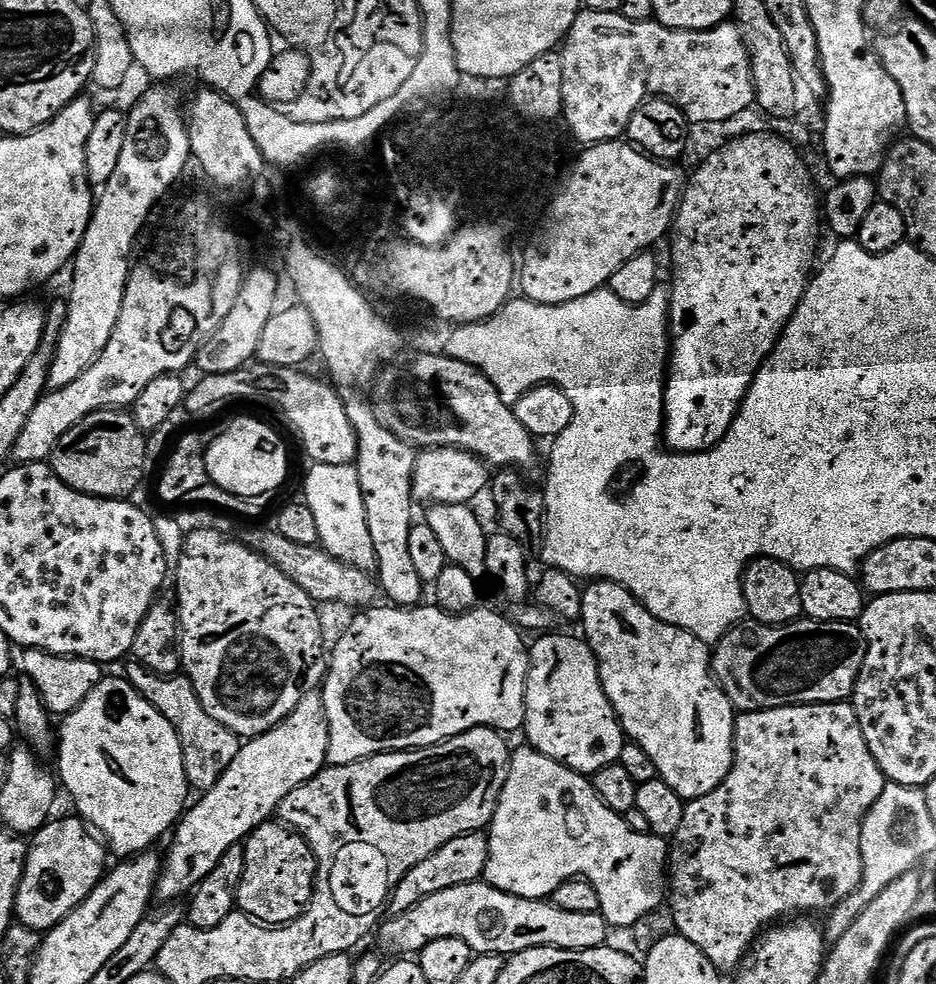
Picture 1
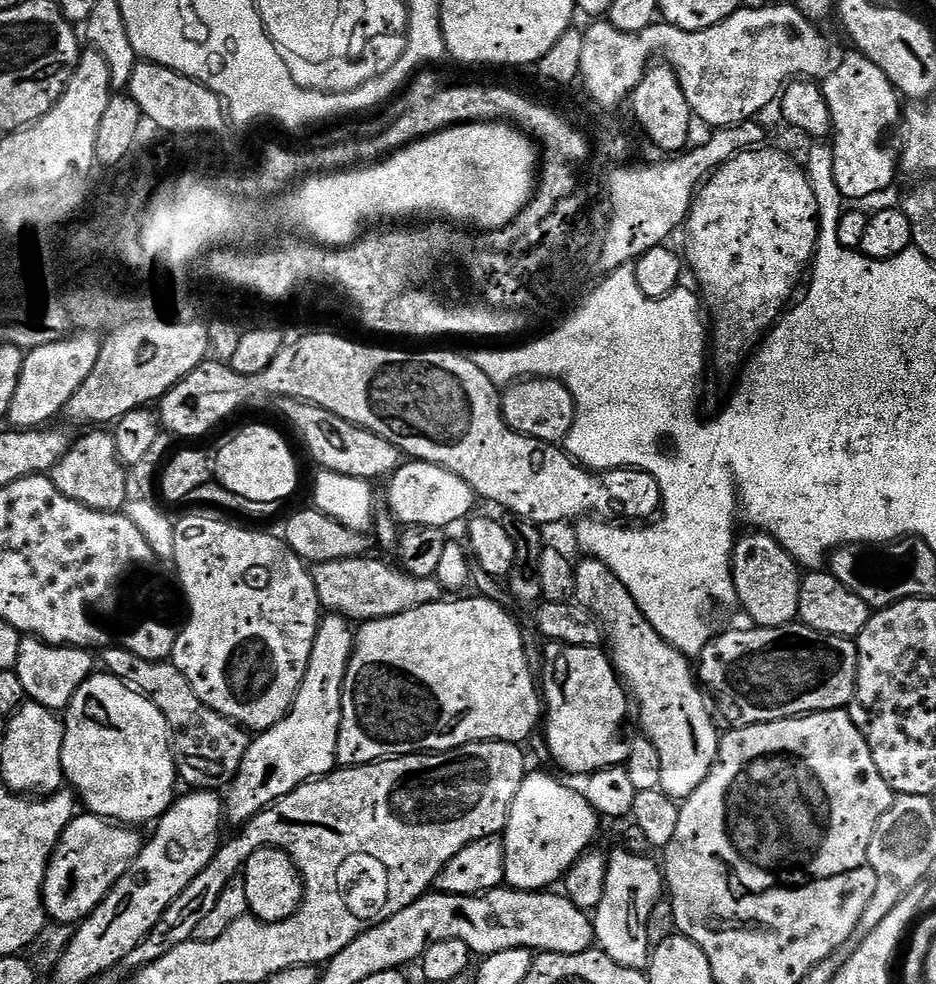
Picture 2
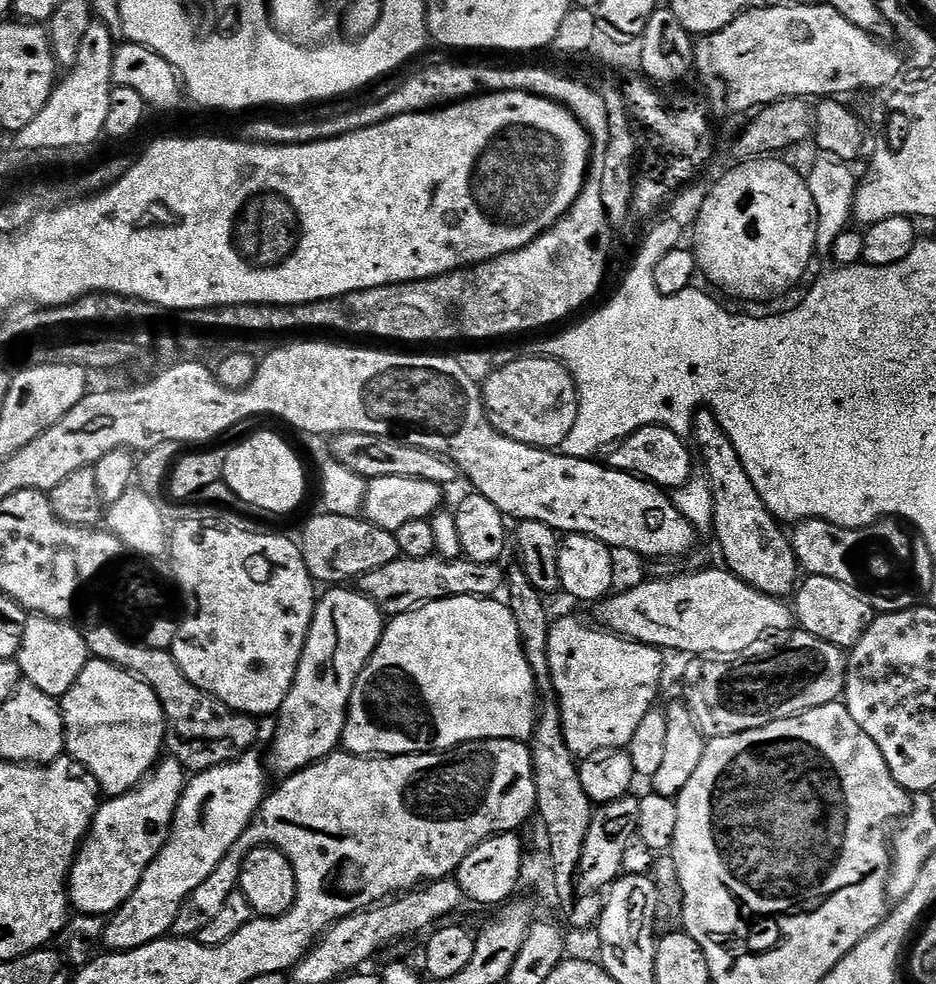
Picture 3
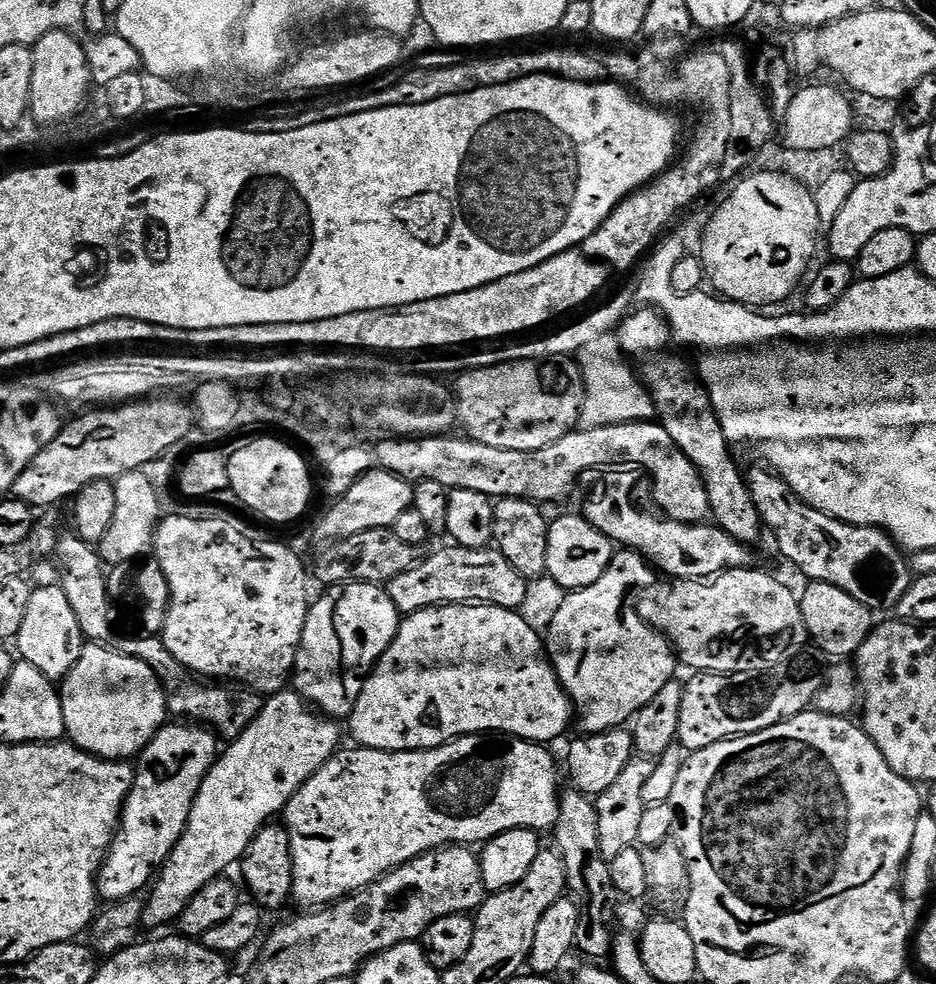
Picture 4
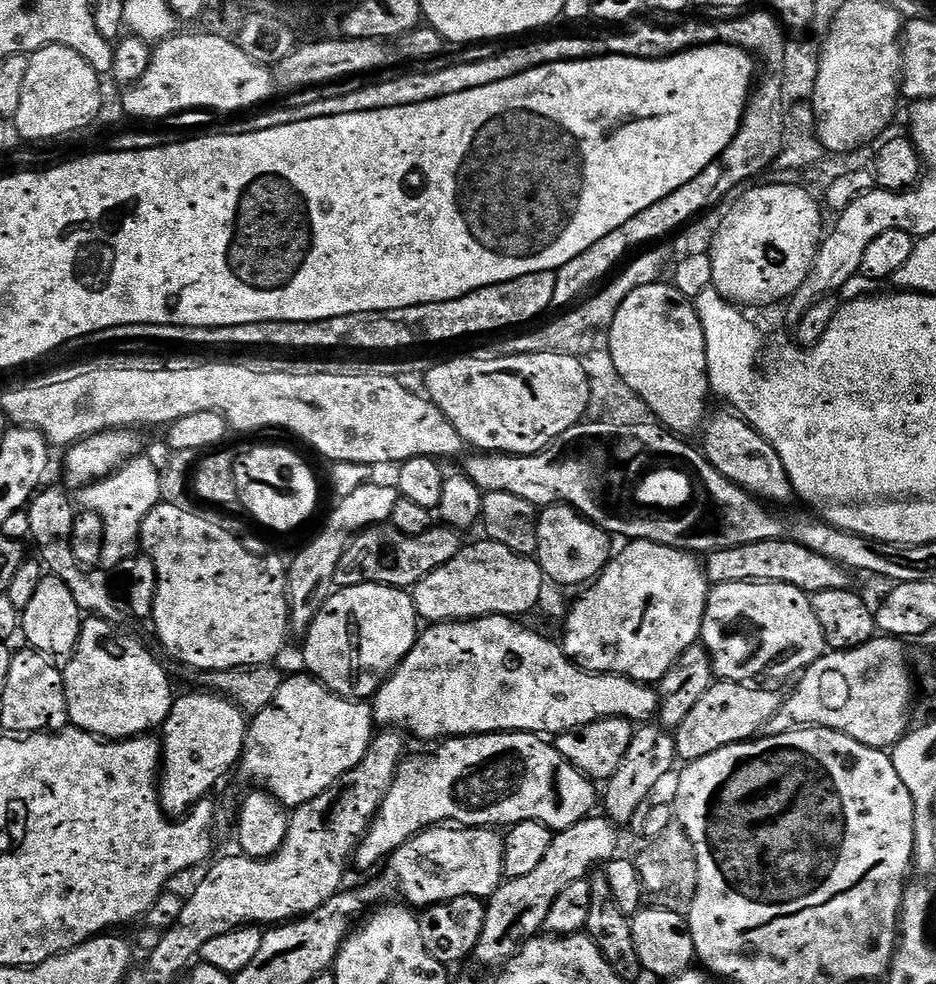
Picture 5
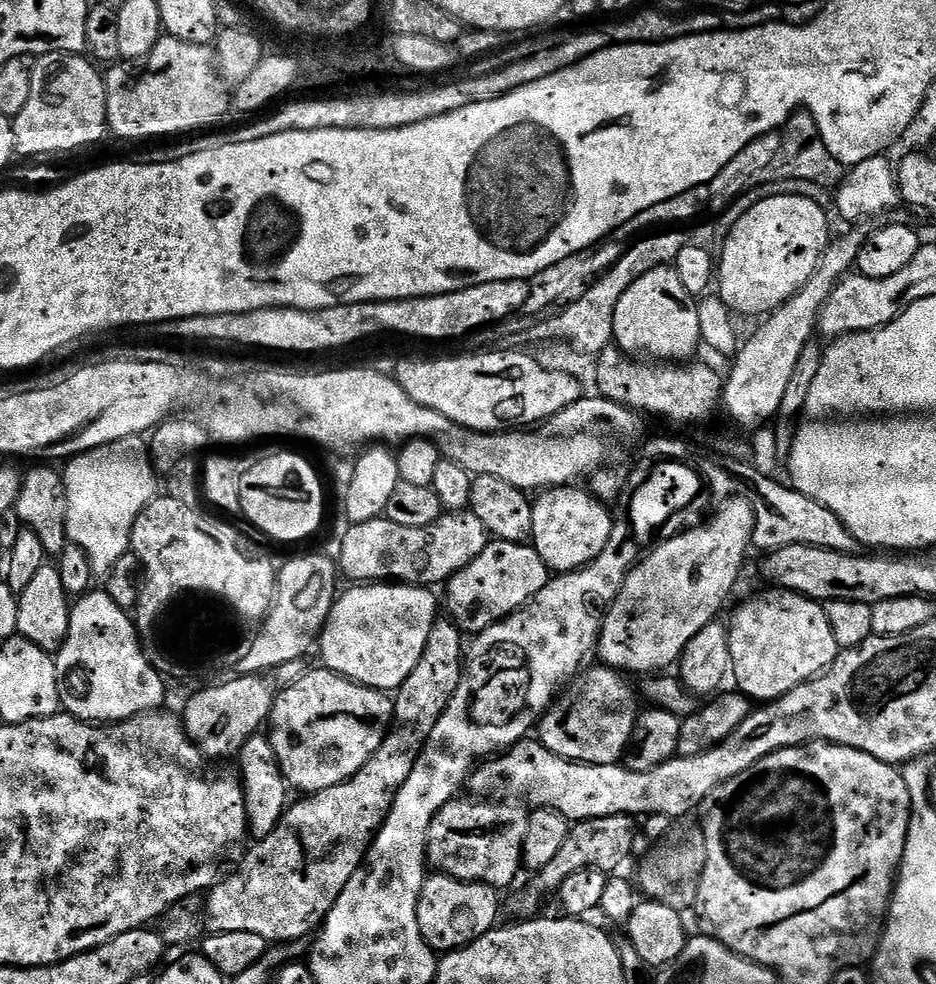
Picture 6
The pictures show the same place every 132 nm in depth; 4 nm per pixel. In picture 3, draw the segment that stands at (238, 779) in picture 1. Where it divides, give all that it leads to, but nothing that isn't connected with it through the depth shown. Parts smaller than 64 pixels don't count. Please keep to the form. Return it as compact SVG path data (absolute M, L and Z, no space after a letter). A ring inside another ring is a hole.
M336 586L331 590L325 591L328 592L319 597L316 613L312 619L312 625L308 631L308 637L306 638L306 646L304 647L304 653L300 659L300 665L296 671L296 680L292 683L292 689L290 694L286 698L286 702L281 706L278 713L278 721L280 720L280 725L276 728L276 741L272 744L272 764L270 760L270 768L276 772L281 772L281 777L287 778L289 776L294 776L296 773L301 772L303 768L310 768L313 764L319 763L320 760L327 759L328 756L331 756L333 752L337 751L341 747L343 738L344 738L344 727L346 726L346 718L348 717L348 703L352 697L352 691L356 685L356 679L358 674L362 674L362 670L366 666L366 662L374 654L374 650L378 646L378 642L382 638L384 633L384 626L386 623L386 617L383 612L381 612L379 606L372 601L371 598L364 595L363 592L359 590L353 590L351 592L351 587L348 586Z

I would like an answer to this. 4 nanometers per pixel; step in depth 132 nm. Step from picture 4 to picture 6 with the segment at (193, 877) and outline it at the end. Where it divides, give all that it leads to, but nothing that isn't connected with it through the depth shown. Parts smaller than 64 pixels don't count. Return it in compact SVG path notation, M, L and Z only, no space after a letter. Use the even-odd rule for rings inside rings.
M323 666L313 667L294 686L279 689L272 702L270 717L270 739L274 754L278 754L280 772L293 789L300 794L321 792L330 786L346 782L380 749L394 724L394 700L389 693L379 692L377 688L364 688L337 672L331 672Z

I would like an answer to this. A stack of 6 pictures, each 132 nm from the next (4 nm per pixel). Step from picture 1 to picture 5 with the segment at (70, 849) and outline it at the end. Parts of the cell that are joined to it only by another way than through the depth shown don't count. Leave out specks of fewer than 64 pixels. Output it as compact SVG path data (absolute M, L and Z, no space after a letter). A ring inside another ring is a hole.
M192 690L189 696L173 699L172 709L170 714L166 718L166 722L162 725L162 767L158 773L158 791L160 794L160 807L164 809L164 815L169 818L183 818L192 811L195 804L199 804L201 800L205 799L209 795L208 791L227 774L228 771L235 769L240 763L240 756L244 753L244 739L248 733L249 721L246 719L240 707L237 704L230 703L229 700L225 700L222 696L217 696L207 690Z

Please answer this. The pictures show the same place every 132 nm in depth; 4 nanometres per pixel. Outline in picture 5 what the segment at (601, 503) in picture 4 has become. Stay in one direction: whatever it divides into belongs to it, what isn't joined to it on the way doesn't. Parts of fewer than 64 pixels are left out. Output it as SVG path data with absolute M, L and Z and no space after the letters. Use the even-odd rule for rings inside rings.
M787 538L770 542L754 542L750 546L734 546L726 550L709 552L706 556L709 585L746 582L747 584L789 584L806 593L822 590L842 590L849 587L849 569L830 558L822 558L814 550Z

